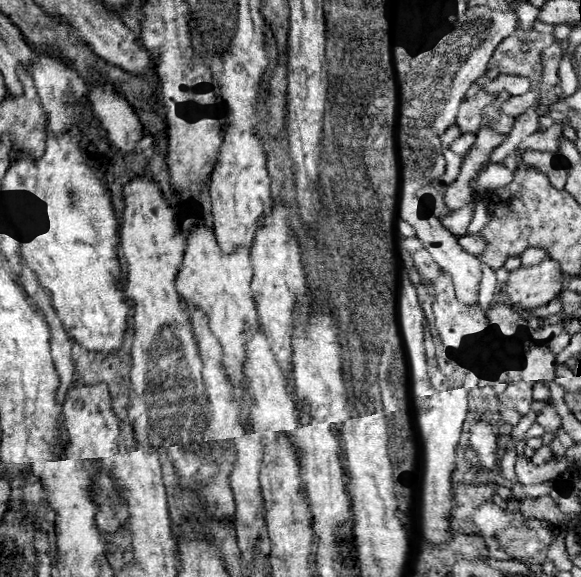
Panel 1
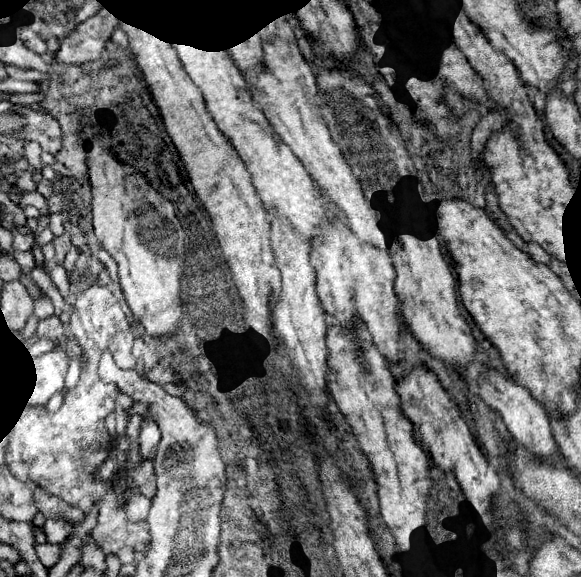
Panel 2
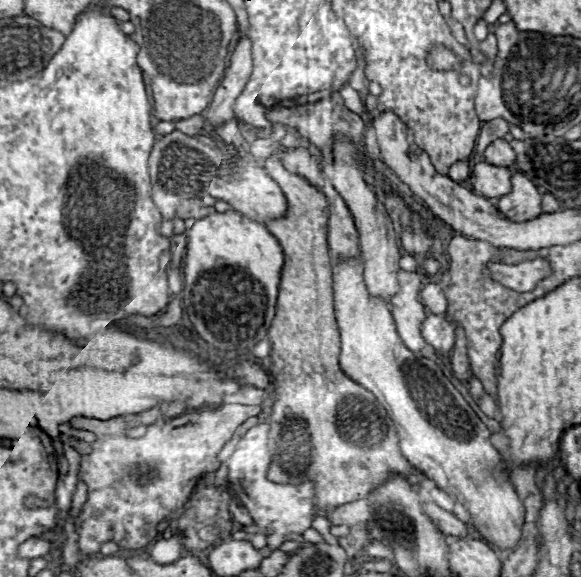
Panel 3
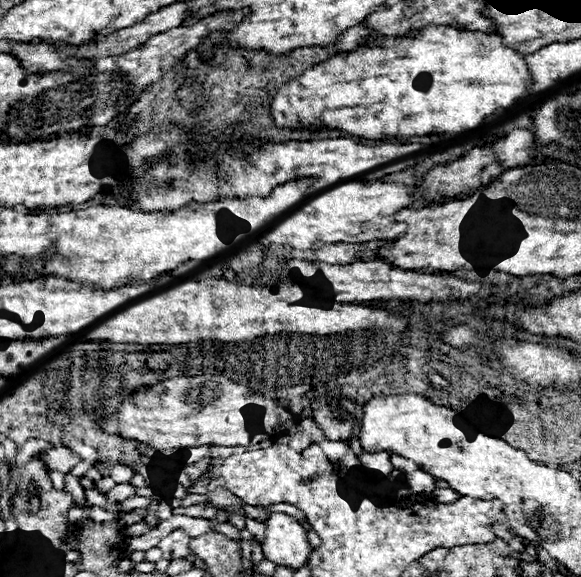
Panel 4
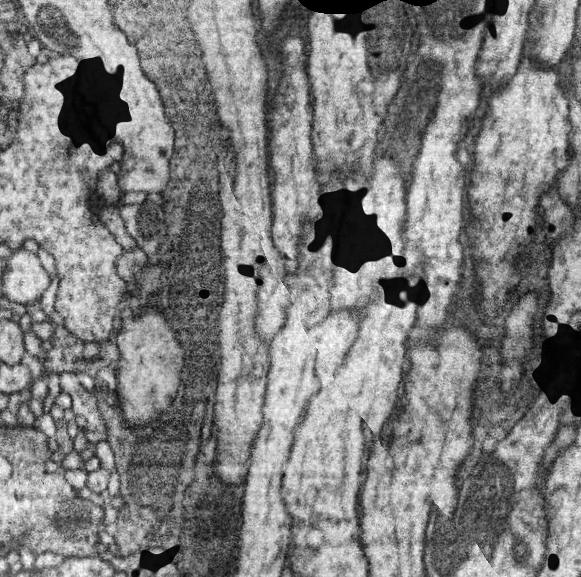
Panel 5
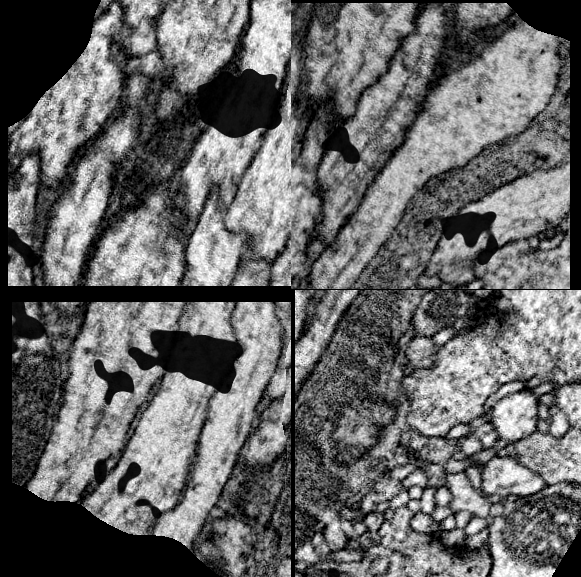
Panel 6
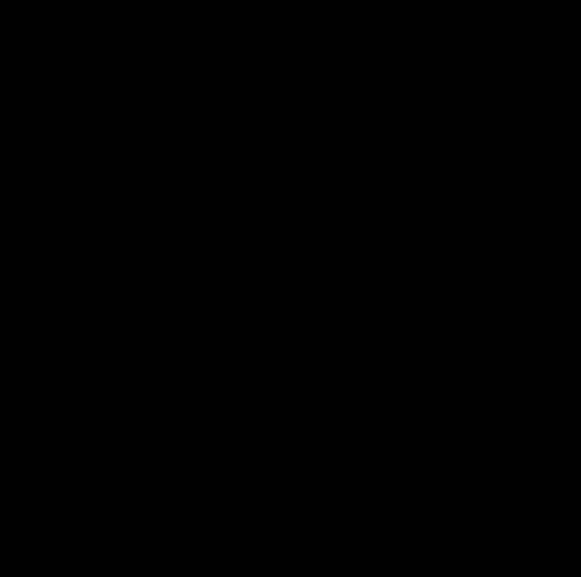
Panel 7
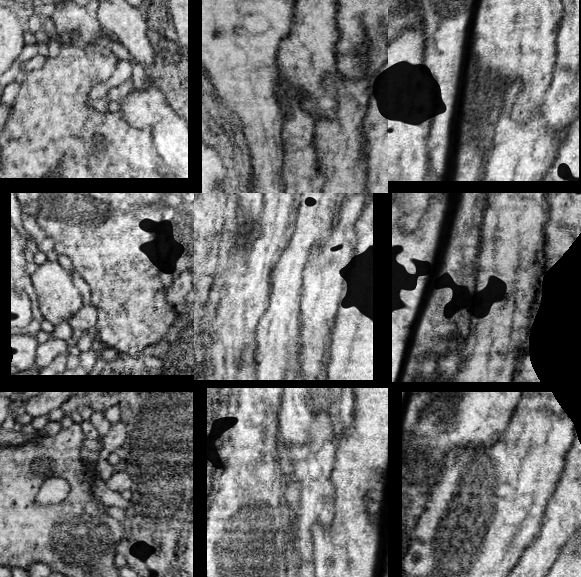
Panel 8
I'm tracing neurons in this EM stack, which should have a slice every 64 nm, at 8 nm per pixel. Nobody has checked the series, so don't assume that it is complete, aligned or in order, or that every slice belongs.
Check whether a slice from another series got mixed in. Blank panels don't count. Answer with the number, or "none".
3

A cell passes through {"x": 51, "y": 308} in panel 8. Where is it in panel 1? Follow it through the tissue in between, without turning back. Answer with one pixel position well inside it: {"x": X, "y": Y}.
{"x": 534, "y": 287}

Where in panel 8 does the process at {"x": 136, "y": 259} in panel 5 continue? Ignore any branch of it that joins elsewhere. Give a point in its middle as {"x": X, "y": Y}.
{"x": 179, "y": 288}

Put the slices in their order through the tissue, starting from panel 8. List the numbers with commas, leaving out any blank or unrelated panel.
8, 6, 5, 4, 2, 1

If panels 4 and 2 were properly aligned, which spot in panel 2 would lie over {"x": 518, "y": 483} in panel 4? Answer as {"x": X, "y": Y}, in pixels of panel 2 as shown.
{"x": 181, "y": 565}

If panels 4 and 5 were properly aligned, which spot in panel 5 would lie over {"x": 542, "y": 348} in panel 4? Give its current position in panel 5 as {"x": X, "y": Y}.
{"x": 244, "y": 36}

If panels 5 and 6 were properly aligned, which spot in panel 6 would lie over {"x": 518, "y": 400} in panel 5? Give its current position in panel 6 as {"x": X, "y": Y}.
{"x": 44, "y": 272}

